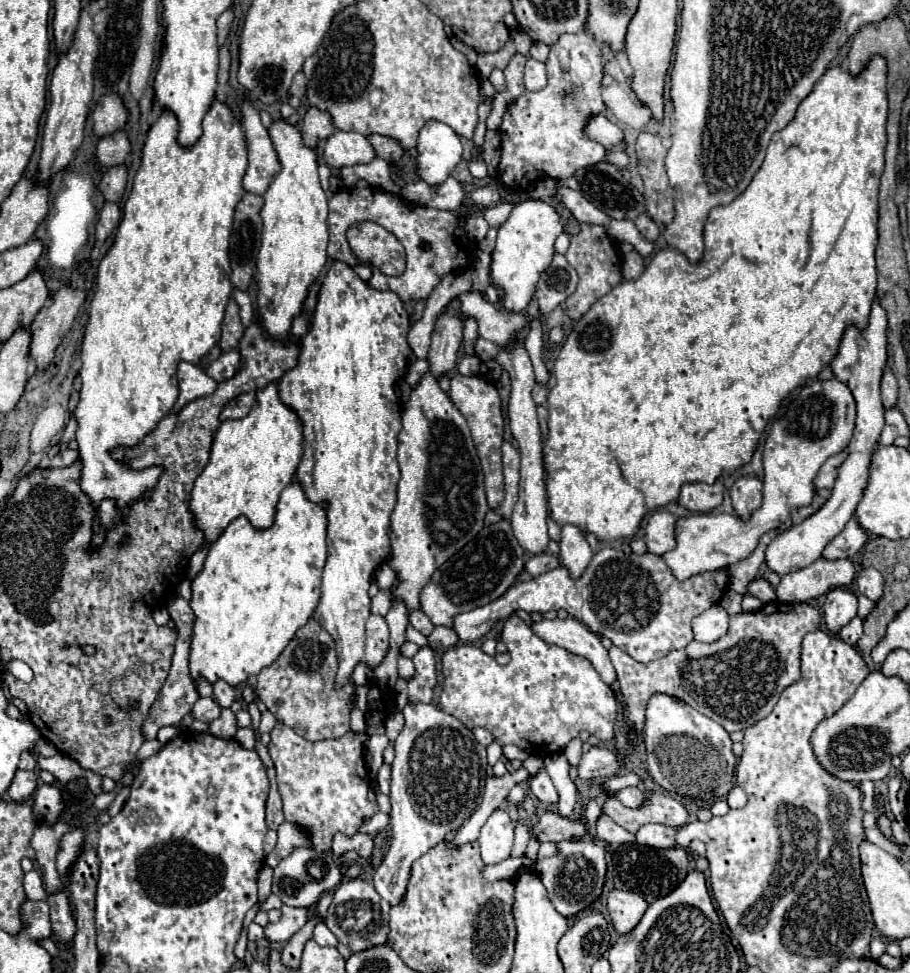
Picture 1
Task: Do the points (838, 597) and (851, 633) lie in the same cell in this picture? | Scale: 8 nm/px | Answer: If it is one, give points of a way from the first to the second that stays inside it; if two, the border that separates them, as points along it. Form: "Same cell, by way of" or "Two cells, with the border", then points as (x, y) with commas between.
Two cells, with the border (837, 633), (843, 626), (845, 626), (845, 624), (848, 624), (856, 615), (858, 615)

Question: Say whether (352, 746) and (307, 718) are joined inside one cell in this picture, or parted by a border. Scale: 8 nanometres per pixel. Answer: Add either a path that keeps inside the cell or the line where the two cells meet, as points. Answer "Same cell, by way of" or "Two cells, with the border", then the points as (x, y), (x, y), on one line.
Two cells, with the border (278, 721), (283, 722), (283, 724), (292, 728), (299, 736), (310, 741), (340, 738), (347, 734), (350, 729)

